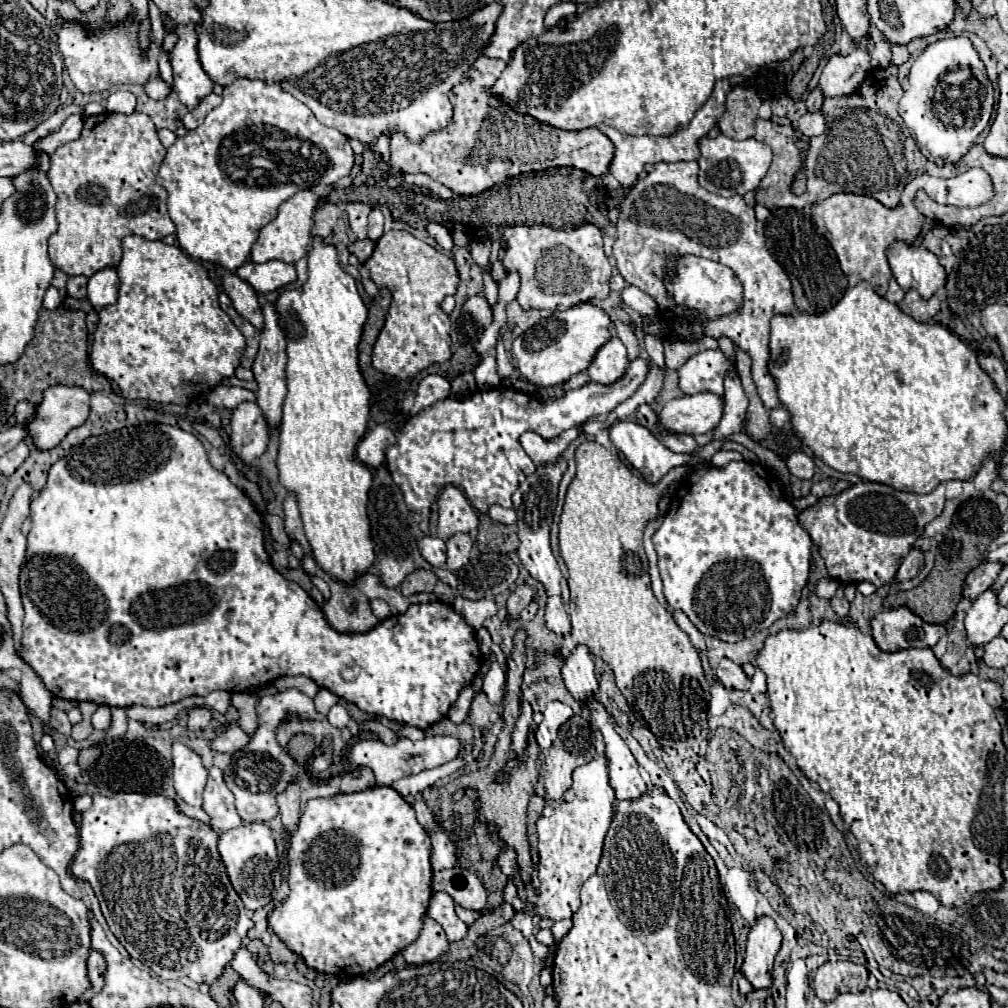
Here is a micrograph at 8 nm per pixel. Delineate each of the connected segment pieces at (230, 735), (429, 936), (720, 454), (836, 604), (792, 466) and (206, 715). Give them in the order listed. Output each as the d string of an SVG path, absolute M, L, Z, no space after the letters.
M230 724L230 726L218 736L218 740L212 740L212 742L210 742L210 748L212 748L214 752L234 754L234 752L238 752L238 750L248 742L248 738L250 738L250 736L248 736L240 726Z
M426 916L418 940L412 942L410 946L406 946L402 950L402 956L408 964L420 966L420 964L438 960L446 950L448 950L448 938L446 938L442 926L436 920L432 920L430 916Z
M718 450L712 456L712 464L714 466L724 466L724 464L730 464L732 460L742 460L742 456L738 452L724 452L724 450Z
M834 596L834 598L830 600L830 604L832 604L832 610L834 610L840 618L846 618L846 616L848 616L850 604L848 604L848 600L846 600L844 596Z
M802 450L788 456L786 466L788 466L790 474L796 476L798 480L812 480L812 476L814 476L814 462Z
M192 708L190 714L188 714L188 718L190 718L188 720L188 730L198 732L198 730L204 730L210 724L212 714L210 714L208 708Z

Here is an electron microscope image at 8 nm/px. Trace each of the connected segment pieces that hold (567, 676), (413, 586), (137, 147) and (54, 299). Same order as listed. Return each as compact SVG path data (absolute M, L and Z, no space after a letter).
M578 646L574 650L574 654L568 660L564 660L562 678L566 682L568 692L582 706L598 694L598 682L594 676L594 662L592 662L590 650L586 646Z
M416 570L416 572L412 572L412 576L408 576L408 580L404 580L400 590L404 596L412 596L416 592L432 592L436 582L438 582L438 578L434 576L434 572Z
M140 112L126 114L98 114L84 118L84 130L78 140L62 144L50 156L52 166L48 170L48 180L58 196L56 218L58 232L48 240L48 256L52 264L64 270L68 276L92 276L94 272L116 266L122 260L122 238L128 234L140 234L148 240L162 240L174 234L176 226L168 216L166 192L156 184L156 172L166 156L166 148L156 136L154 122Z
M50 286L48 292L46 292L46 296L44 296L44 308L46 310L56 310L60 304L62 304L62 298L60 298L58 290L54 286Z

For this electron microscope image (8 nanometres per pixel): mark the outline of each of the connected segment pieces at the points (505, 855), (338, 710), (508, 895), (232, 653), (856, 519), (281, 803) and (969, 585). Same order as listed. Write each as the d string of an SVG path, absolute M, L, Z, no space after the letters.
M506 848L500 856L498 856L498 866L500 866L500 870L506 874L506 876L516 876L516 870L518 870L518 866L516 866L516 852L512 852L510 848Z
M334 704L332 708L330 708L330 712L328 712L328 722L332 724L332 726L336 726L336 728L344 728L348 722L350 722L350 714L346 712L346 708L344 706L340 706L340 704Z
M508 882L506 888L504 888L504 900L508 904L512 904L514 910L522 910L524 908L524 900L520 898L520 894L518 894L518 890L516 890L516 886L512 882Z
M140 424L116 430L104 436L92 436L86 442L74 446L64 458L60 458L48 474L46 486L32 500L32 530L28 534L26 564L20 572L20 594L26 610L24 636L22 636L22 660L42 678L44 686L56 696L76 702L94 702L104 706L128 708L134 704L142 706L168 706L188 696L208 696L214 690L246 692L254 694L258 688L272 684L280 676L308 676L320 688L334 692L336 696L356 704L360 710L400 724L410 724L426 730L434 722L448 714L448 708L456 702L460 688L470 684L480 670L480 648L474 630L462 620L460 614L444 602L412 604L404 614L382 620L376 628L362 634L342 634L334 630L320 606L296 584L286 580L270 564L264 550L262 518L254 510L252 502L238 490L224 472L218 472L206 456L202 442L176 426L168 424Z
M858 482L856 486L844 490L838 496L824 496L814 506L800 512L800 524L808 530L812 540L820 548L820 556L826 562L828 574L842 584L858 584L862 580L872 582L876 588L894 580L894 574L902 562L902 558L912 550L912 544L918 536L922 536L924 526L934 520L944 508L946 496L944 486L934 488L930 494L914 494L914 492L900 492L886 484L876 482Z
M290 782L278 796L276 796L278 808L280 808L280 816L282 816L282 824L288 832L296 830L296 824L300 820L300 784Z
M980 562L980 564L966 576L964 594L966 594L968 598L976 600L976 596L980 596L980 592L988 590L988 588L994 584L994 580L996 580L998 572L1002 570L1002 566L1004 566L1004 564L1000 564L1000 562Z

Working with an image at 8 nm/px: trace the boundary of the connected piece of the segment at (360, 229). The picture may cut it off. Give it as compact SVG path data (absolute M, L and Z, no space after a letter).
M350 202L346 204L346 214L350 220L350 228L356 234L358 240L366 238L366 226L368 226L368 214L370 214L370 206L368 204L360 204L360 202Z

